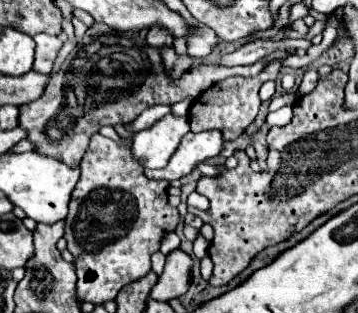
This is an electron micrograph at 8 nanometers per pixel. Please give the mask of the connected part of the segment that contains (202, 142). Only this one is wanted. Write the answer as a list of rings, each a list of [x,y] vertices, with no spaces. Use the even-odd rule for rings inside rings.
[[[211,131],[211,133],[187,133],[181,139],[173,157],[169,159],[167,167],[145,169],[145,173],[151,179],[167,179],[167,181],[181,179],[181,177],[189,175],[199,163],[219,155],[221,147],[223,147],[223,139],[215,131]]]

